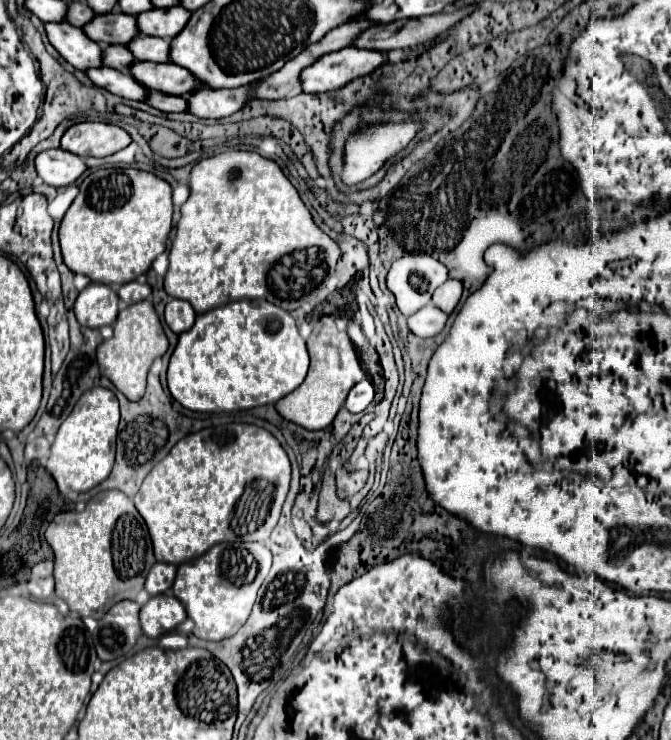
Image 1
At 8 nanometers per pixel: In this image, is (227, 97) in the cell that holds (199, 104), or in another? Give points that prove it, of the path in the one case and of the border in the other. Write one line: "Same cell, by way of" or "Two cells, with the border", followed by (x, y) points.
Same cell, by way of (210, 98)

